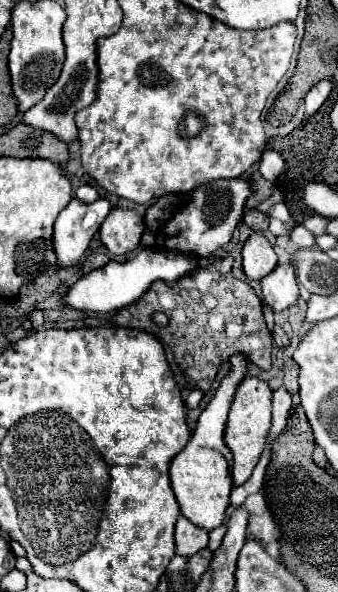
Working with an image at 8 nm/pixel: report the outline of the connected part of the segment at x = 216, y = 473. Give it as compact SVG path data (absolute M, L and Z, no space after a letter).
M233 355L229 359L229 373L221 381L215 397L209 401L205 411L201 413L191 441L185 445L185 449L173 457L169 475L171 475L171 487L175 491L177 503L181 507L181 513L197 527L205 529L207 533L217 529L219 525L225 525L227 521L227 507L229 507L229 495L233 489L233 477L231 477L231 465L227 457L231 457L229 447L225 445L223 431L225 421L229 415L229 409L233 405L233 397L247 373L249 361L245 355Z

